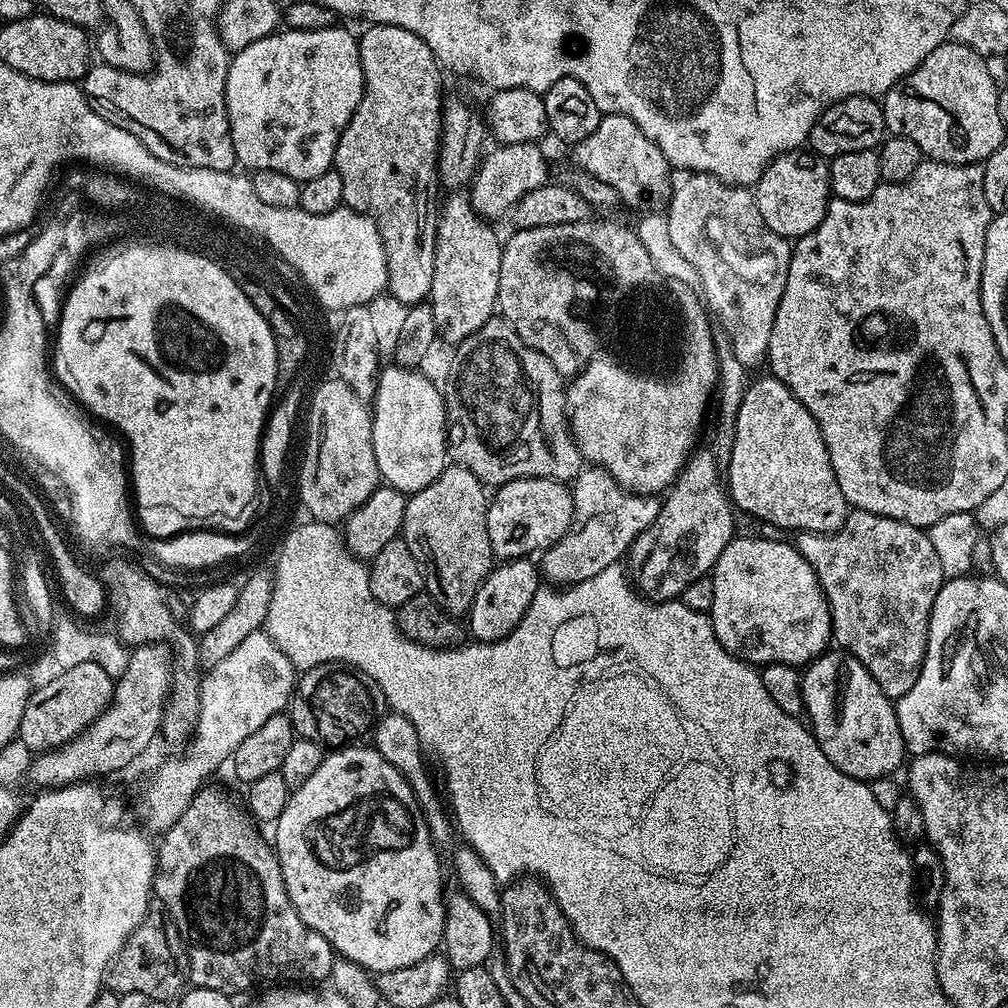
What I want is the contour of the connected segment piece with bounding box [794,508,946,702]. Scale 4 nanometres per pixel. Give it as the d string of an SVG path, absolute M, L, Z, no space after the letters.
M857 508L849 511L844 524L836 532L831 534L826 532L802 532L795 537L794 543L802 554L802 558L806 558L806 562L810 562L810 566L820 583L820 588L824 592L830 610L830 618L832 619L832 640L835 643L840 643L837 645L843 651L849 652L854 658L858 658L858 662L862 662L862 666L866 666L870 678L874 678L874 682L878 682L882 694L886 694L889 700L893 702L900 700L902 694L906 694L906 690L910 690L910 686L914 686L914 682L918 682L918 674L922 670L922 662L928 645L928 623L934 606L934 598L946 579L942 566L938 563L938 553L934 550L933 544L930 543L927 531L910 526L906 522L898 522L894 518L870 514L866 510Z

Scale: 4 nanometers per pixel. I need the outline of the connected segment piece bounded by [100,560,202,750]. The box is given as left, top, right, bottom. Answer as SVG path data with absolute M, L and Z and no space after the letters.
M105 560L100 566L100 581L104 584L107 592L107 607L116 615L116 632L124 644L128 646L139 646L142 644L167 644L174 653L172 661L172 687L168 694L168 701L164 703L164 717L160 723L161 741L165 740L172 750L183 749L184 745L191 740L196 733L197 716L200 713L200 681L202 679L202 667L199 664L197 650L197 637L183 623L176 621L174 613L168 609L164 601L165 589L150 574L144 572L143 567L136 562L116 562Z

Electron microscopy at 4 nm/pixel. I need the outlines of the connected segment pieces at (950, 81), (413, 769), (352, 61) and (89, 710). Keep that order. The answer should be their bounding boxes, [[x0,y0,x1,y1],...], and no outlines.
[[882,42,1006,164],[372,711,454,848],[226,26,364,182],[18,662,114,754]]

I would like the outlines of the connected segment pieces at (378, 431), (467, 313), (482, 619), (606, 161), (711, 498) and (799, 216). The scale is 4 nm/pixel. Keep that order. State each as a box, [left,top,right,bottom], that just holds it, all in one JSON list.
[[370,366,449,494],[430,190,502,346],[466,558,542,644],[574,115,674,213],[626,447,736,602],[754,150,832,238]]

